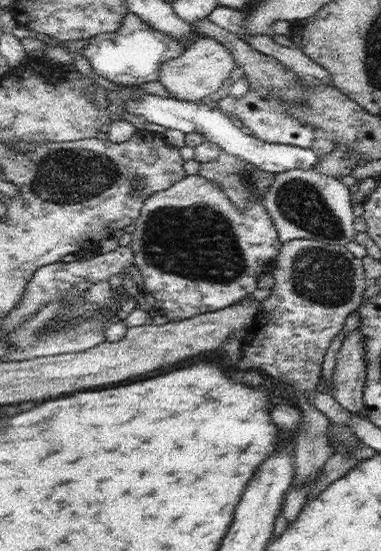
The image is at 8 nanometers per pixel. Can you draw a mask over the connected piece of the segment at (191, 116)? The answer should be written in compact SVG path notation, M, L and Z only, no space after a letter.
M145 93L141 98L127 100L123 107L127 113L140 116L147 123L156 123L169 129L178 129L185 134L199 133L207 141L217 144L222 150L239 159L244 159L255 165L257 169L270 171L270 173L283 173L290 169L314 169L320 156L311 148L302 148L297 145L283 143L267 143L252 135L244 134L241 128L235 126L229 115L221 111L217 105L199 104L173 99L164 99L157 95Z

